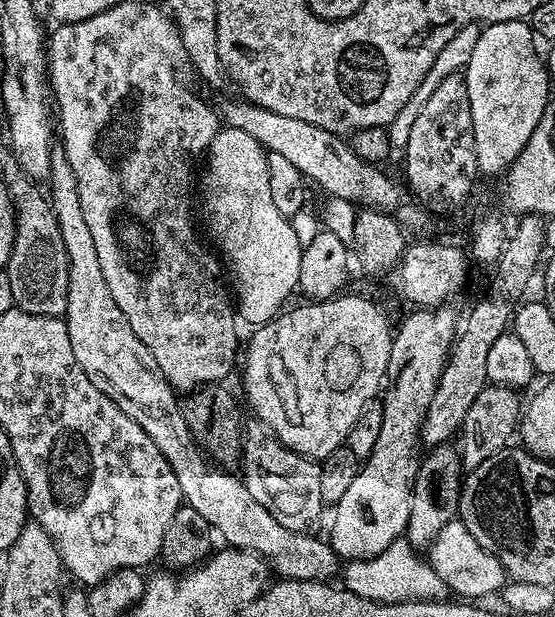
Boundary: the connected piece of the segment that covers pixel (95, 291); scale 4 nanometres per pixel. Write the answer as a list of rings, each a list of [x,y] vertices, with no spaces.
[[[55,147],[51,150],[51,176],[49,178],[49,200],[51,210],[57,215],[57,227],[61,227],[61,239],[65,239],[65,255],[69,255],[69,303],[65,320],[67,323],[67,334],[69,344],[73,347],[73,355],[77,355],[77,363],[81,363],[81,371],[89,375],[89,379],[103,392],[109,399],[113,399],[157,443],[157,447],[173,467],[173,475],[177,475],[177,483],[181,483],[183,500],[193,511],[198,511],[205,518],[205,523],[211,525],[216,534],[224,537],[226,544],[232,549],[244,549],[250,553],[255,553],[264,558],[272,574],[288,581],[326,581],[332,580],[331,576],[338,574],[341,569],[341,558],[335,553],[335,548],[331,546],[330,540],[314,537],[314,532],[308,531],[298,533],[285,523],[277,523],[273,515],[253,495],[249,495],[247,484],[234,472],[212,463],[207,454],[200,449],[195,436],[189,431],[185,423],[185,415],[181,408],[180,398],[176,390],[161,375],[161,367],[157,367],[157,359],[149,355],[149,347],[133,335],[133,327],[129,327],[129,319],[121,315],[121,307],[113,303],[113,295],[109,291],[109,283],[105,283],[105,275],[101,275],[101,263],[97,259],[97,246],[93,243],[93,234],[89,231],[88,224],[85,223],[85,211],[81,211],[81,199],[77,193],[77,179],[73,175],[73,167],[69,167],[69,159],[62,151],[62,148]]]

